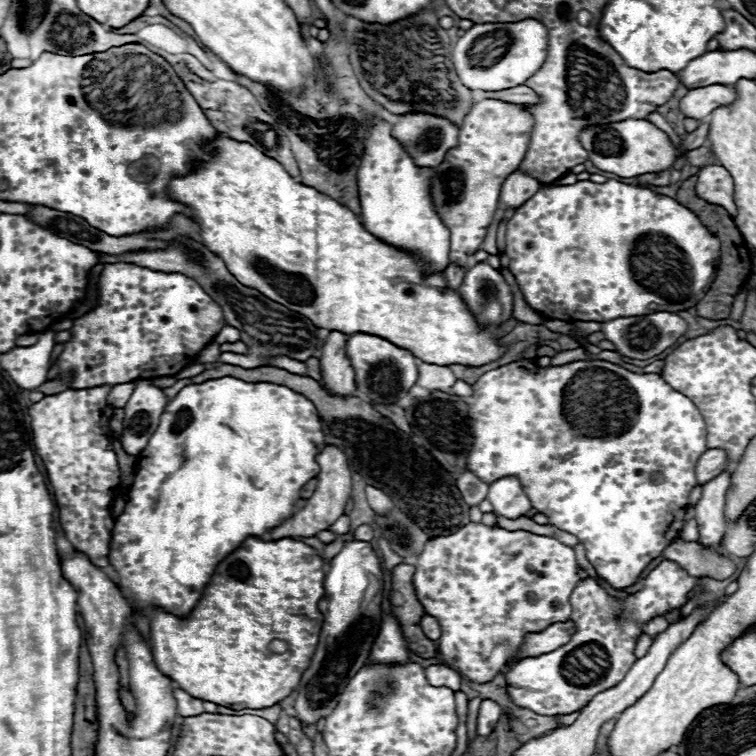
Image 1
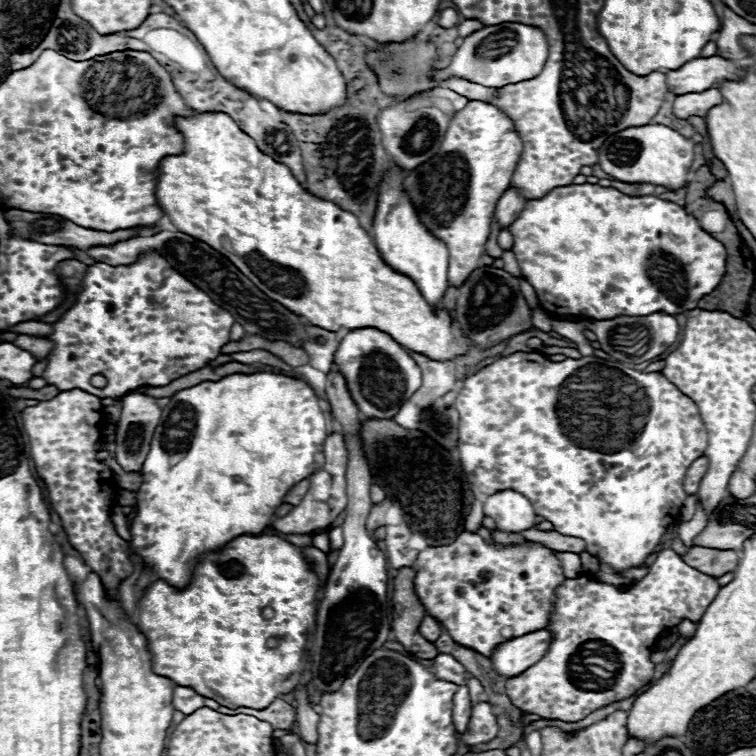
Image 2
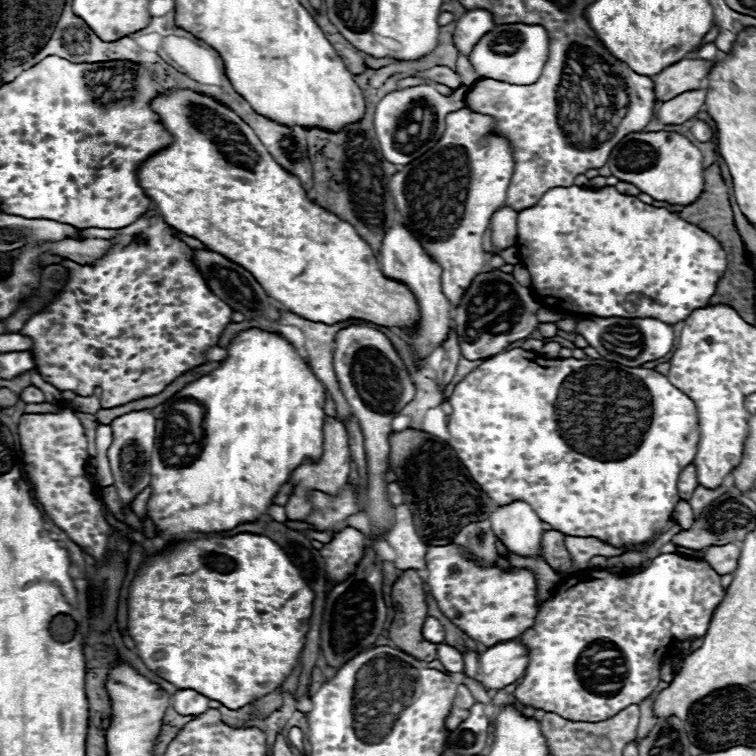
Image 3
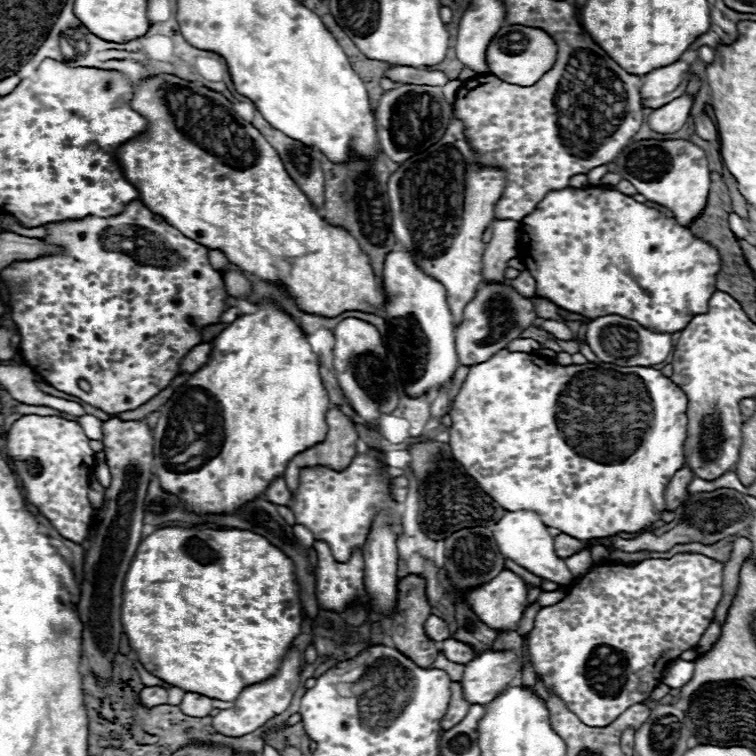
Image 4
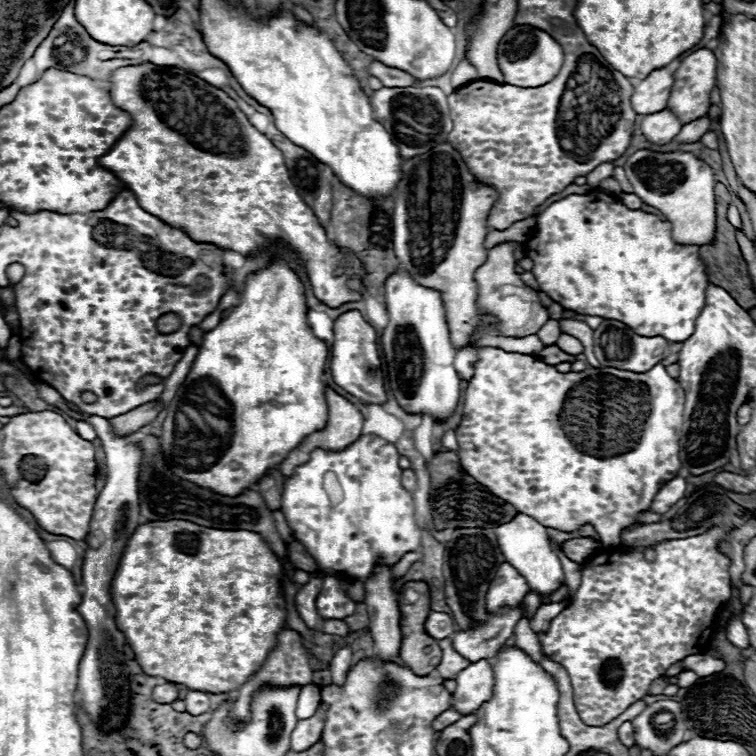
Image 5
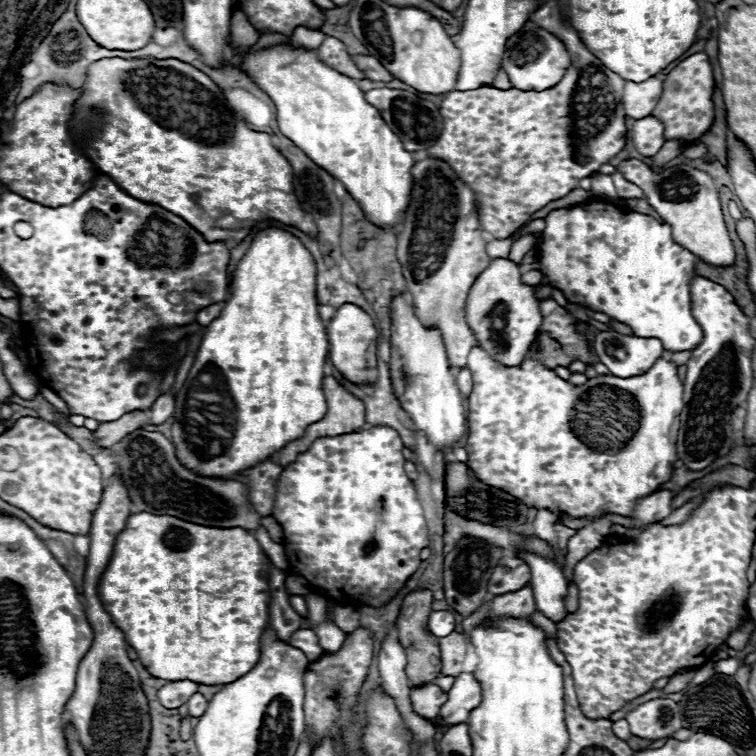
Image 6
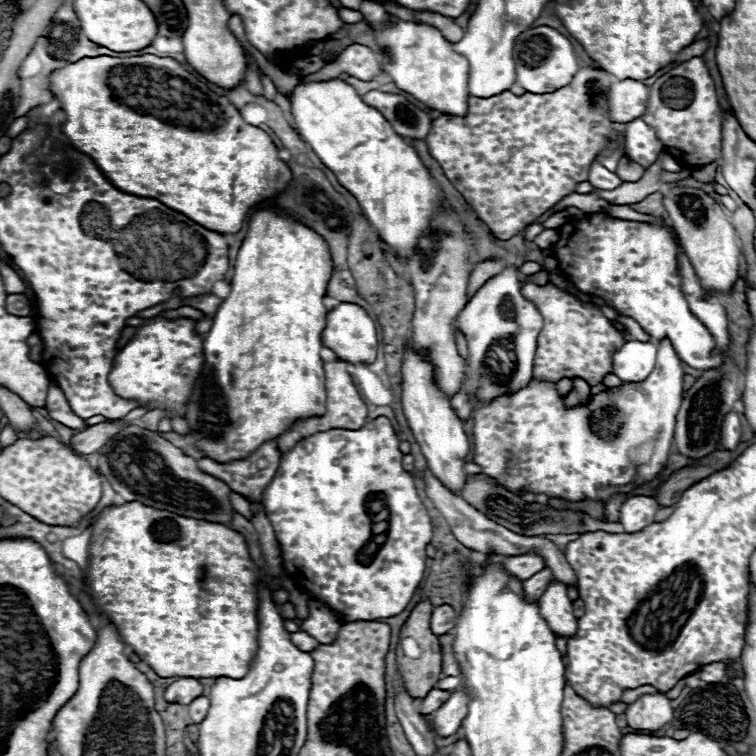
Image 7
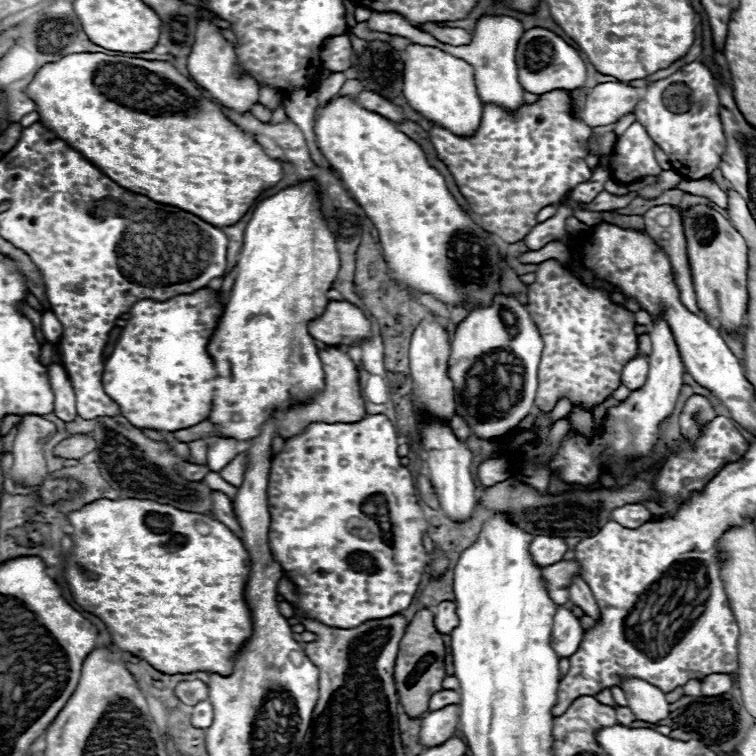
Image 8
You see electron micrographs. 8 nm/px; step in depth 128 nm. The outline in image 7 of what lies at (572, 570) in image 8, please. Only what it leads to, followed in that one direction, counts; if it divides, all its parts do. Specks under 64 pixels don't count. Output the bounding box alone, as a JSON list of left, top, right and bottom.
[524,568,554,600]

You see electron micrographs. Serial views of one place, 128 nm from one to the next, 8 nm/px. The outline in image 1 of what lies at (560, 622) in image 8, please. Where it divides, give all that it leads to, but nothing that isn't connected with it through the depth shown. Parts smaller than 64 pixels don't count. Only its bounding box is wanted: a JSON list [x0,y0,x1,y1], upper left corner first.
[488,478,532,520]

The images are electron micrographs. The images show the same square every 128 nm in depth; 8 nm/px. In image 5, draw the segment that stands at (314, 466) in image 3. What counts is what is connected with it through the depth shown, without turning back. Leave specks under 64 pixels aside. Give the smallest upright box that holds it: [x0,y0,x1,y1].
[278,386,364,476]

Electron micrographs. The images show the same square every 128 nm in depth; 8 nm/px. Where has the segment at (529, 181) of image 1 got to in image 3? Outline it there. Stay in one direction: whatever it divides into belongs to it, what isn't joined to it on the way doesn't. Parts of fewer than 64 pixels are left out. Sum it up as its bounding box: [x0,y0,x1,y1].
[490,206,518,256]

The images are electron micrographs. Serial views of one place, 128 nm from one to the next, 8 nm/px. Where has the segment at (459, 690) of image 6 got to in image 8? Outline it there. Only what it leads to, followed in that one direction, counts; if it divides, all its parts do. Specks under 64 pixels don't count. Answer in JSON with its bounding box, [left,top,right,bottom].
[420,704,460,748]

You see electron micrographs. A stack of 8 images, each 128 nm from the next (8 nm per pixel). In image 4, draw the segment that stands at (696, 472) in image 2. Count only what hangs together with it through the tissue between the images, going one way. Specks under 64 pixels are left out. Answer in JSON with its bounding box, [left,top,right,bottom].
[664,466,694,510]

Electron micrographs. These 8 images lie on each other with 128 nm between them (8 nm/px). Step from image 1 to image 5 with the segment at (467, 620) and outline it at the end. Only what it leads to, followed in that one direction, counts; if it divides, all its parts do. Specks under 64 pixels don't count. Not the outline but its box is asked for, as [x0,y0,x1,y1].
[486,562,528,612]

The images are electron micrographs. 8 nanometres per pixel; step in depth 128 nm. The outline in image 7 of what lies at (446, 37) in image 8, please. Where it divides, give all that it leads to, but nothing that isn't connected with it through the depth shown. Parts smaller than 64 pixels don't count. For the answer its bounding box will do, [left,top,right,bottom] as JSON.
[384,2,464,42]

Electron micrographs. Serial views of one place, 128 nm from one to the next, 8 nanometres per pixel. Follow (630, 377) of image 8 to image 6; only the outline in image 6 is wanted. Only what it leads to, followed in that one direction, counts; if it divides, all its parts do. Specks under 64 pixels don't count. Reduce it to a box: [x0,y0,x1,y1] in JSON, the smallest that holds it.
[596,330,664,378]

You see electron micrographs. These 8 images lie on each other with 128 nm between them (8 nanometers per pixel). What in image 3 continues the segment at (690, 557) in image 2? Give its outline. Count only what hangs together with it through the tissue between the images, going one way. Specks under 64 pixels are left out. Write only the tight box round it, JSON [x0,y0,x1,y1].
[702,544,740,574]

